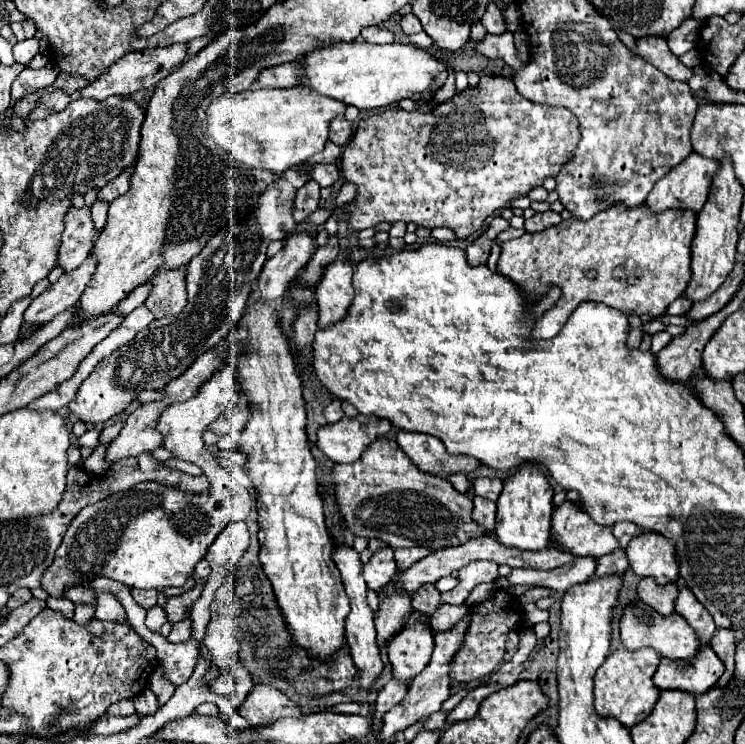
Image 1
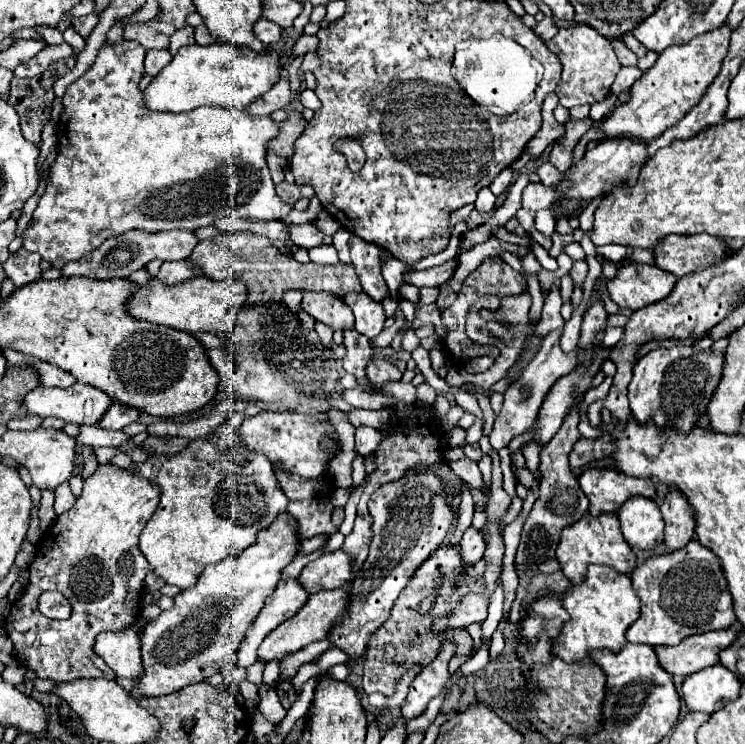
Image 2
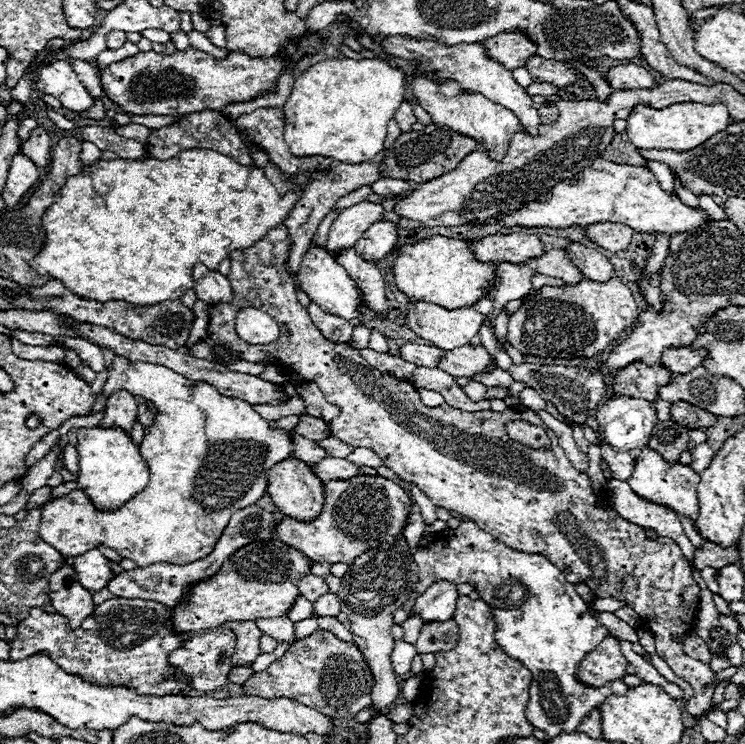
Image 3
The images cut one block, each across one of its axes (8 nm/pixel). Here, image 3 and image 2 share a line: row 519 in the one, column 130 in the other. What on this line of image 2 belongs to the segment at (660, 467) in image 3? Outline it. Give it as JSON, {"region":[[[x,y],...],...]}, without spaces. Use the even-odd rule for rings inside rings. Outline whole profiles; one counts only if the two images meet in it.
{"region":[[[288,512],[280,514],[268,530],[260,530],[252,546],[236,556],[206,566],[194,588],[182,590],[170,610],[164,610],[156,620],[146,624],[140,636],[144,674],[142,678],[134,678],[130,696],[148,698],[172,694],[188,684],[202,682],[218,670],[236,666],[236,650],[246,628],[276,588],[282,568],[288,566],[298,552],[294,526],[296,522]]]}

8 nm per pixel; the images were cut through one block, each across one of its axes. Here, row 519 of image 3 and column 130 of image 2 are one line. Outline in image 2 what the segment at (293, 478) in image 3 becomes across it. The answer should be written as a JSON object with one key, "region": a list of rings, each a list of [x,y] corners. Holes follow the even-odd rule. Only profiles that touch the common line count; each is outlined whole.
{"region":[[[150,278],[146,284],[128,298],[128,312],[134,314],[134,318],[176,328],[182,332],[226,332],[236,326],[238,310],[246,304],[246,288],[242,282],[236,280],[210,280],[210,278],[190,278],[186,282],[180,282],[176,286],[168,286],[160,282],[158,278]]]}

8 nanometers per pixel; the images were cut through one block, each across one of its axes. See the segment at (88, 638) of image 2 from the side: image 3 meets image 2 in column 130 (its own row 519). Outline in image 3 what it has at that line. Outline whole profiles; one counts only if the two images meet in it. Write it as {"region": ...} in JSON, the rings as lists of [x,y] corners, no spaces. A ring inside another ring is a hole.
{"region":[[[284,224],[270,230],[262,240],[258,240],[252,248],[234,250],[230,254],[230,284],[234,290],[234,300],[230,304],[216,304],[210,308],[210,322],[208,322],[208,338],[212,342],[224,344],[230,352],[238,354],[240,360],[264,364],[264,366],[280,366],[296,372],[304,382],[314,382],[324,398],[330,404],[336,404],[340,408],[340,416],[336,416],[328,428],[330,436],[342,440],[344,444],[352,448],[370,448],[376,452],[378,458],[384,460],[384,466],[396,472],[398,478],[418,486],[436,506],[452,510],[462,514],[468,520],[474,520],[482,530],[504,542],[506,546],[512,546],[514,550],[522,552],[538,552],[548,556],[558,570],[566,574],[566,578],[572,584],[586,582],[592,592],[598,598],[622,598],[626,604],[640,614],[644,624],[650,626],[656,640],[656,652],[662,660],[668,662],[668,666],[678,674],[682,680],[690,682],[694,688],[694,696],[688,698],[682,708],[698,718],[712,706],[712,696],[716,690],[716,674],[710,670],[708,664],[694,660],[684,654],[682,642],[686,638],[686,632],[694,624],[694,616],[700,602],[700,588],[696,586],[692,578],[692,568],[686,556],[682,554],[680,546],[670,538],[660,540],[648,540],[636,524],[620,518],[610,504],[596,504],[596,498],[590,488],[590,480],[586,474],[580,474],[572,468],[568,462],[564,450],[558,444],[558,438],[552,430],[548,430],[552,438],[552,450],[532,450],[522,444],[516,444],[508,438],[504,424],[508,420],[530,420],[530,424],[544,426],[538,414],[534,410],[514,410],[508,408],[506,412],[492,412],[492,410],[480,410],[480,412],[464,412],[458,408],[452,408],[448,404],[428,408],[420,402],[418,390],[408,384],[400,382],[398,378],[376,370],[370,366],[356,348],[350,344],[336,344],[326,340],[320,330],[312,324],[308,312],[304,306],[298,304],[296,298],[296,278],[286,272],[286,258],[288,258],[288,232]],[[252,306],[262,312],[268,312],[276,324],[280,326],[282,334],[276,342],[268,346],[254,346],[238,338],[234,330],[234,318],[238,310]]]}

